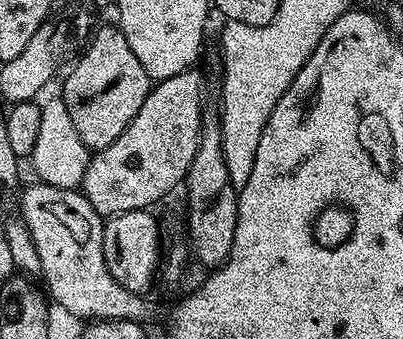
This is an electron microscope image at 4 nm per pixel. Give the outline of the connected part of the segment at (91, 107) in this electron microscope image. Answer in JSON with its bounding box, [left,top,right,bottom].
[62,27,150,150]

